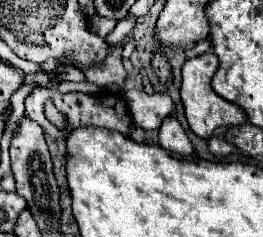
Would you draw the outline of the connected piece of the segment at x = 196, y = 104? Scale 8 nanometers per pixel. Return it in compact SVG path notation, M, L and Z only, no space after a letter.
M205 52L201 56L193 56L183 64L183 84L181 84L181 100L185 106L185 116L191 126L191 130L201 136L209 138L211 132L219 126L233 126L233 124L243 124L247 122L245 112L239 110L239 106L223 100L211 90L211 74L215 74L219 68L219 60L215 54Z

